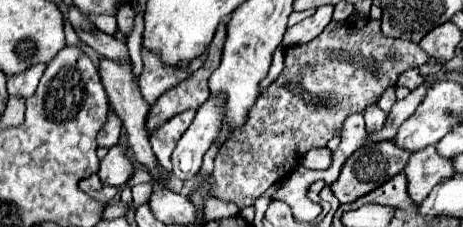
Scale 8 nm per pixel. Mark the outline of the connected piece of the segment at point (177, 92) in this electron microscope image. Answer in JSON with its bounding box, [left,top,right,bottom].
[146,22,226,132]

